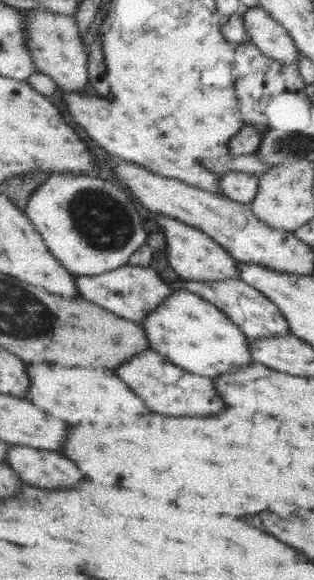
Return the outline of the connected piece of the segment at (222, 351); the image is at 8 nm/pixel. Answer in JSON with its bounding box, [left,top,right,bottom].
[140,291,254,377]

